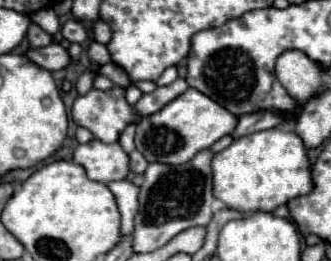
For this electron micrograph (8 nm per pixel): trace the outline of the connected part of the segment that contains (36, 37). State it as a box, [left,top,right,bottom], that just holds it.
[27,24,53,48]

